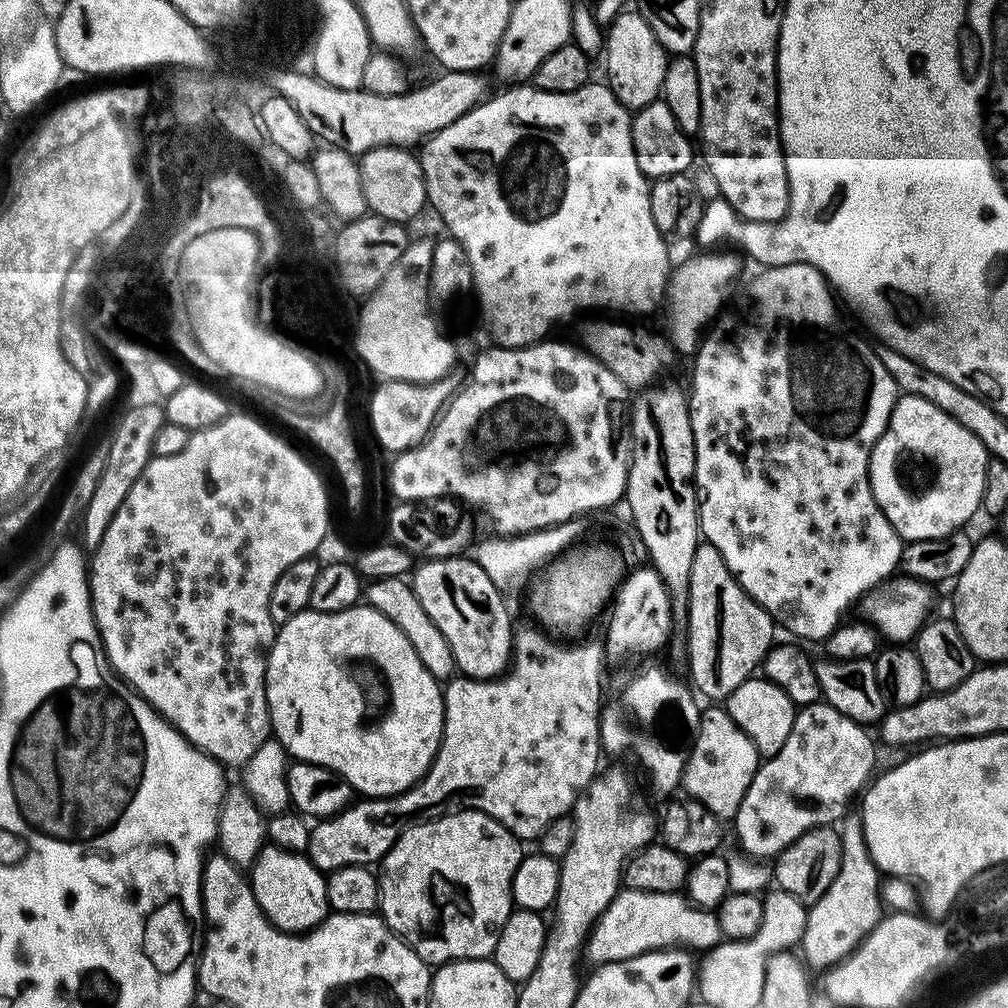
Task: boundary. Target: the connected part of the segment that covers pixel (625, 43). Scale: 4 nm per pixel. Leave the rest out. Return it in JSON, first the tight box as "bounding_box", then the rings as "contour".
{"bounding_box":[606,11,670,110],"contour":[[[621,11],[606,28],[606,52],[608,48],[607,87],[629,110],[645,108],[647,104],[661,99],[664,79],[668,69],[670,54],[658,42],[654,30],[639,11]]]}

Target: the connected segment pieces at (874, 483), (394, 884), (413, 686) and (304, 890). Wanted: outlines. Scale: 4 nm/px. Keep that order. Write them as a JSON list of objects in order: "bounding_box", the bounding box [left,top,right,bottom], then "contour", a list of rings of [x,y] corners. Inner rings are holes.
[{"bounding_box":[868,394,989,541],"contour":[[[904,394],[896,401],[887,430],[872,447],[868,459],[868,481],[874,502],[878,502],[882,514],[886,514],[890,526],[894,526],[901,541],[942,538],[951,532],[961,531],[965,527],[964,523],[975,512],[981,511],[989,459],[989,452],[979,438],[968,432],[953,416],[924,397]],[[944,452],[964,453],[960,457],[952,456],[944,460]]]},{"bounding_box":[379,810,522,966],"contour":[[[457,810],[437,820],[413,824],[379,861],[379,915],[429,966],[491,957],[498,946],[498,934],[502,934],[502,926],[506,926],[514,911],[512,883],[522,859],[520,847],[515,833],[484,811]]]},{"bounding_box":[266,606,444,798],"contour":[[[357,606],[347,608],[341,612],[316,612],[305,610],[300,612],[290,622],[279,625],[276,639],[272,641],[272,648],[268,651],[268,665],[266,666],[266,702],[268,713],[272,719],[272,731],[275,739],[284,747],[285,752],[293,761],[301,760],[307,764],[317,764],[338,773],[343,780],[350,782],[350,786],[361,797],[383,798],[385,796],[396,796],[400,792],[406,792],[419,782],[428,773],[428,767],[434,762],[434,758],[440,749],[442,734],[444,733],[444,693],[441,681],[435,680],[422,666],[422,658],[414,654],[414,646],[378,610],[371,606]]]},{"bounding_box":[250,846,328,934],"contour":[[[277,846],[260,849],[250,869],[252,893],[264,916],[281,932],[303,934],[328,919],[328,882],[325,873],[313,866],[307,855]]]}]

